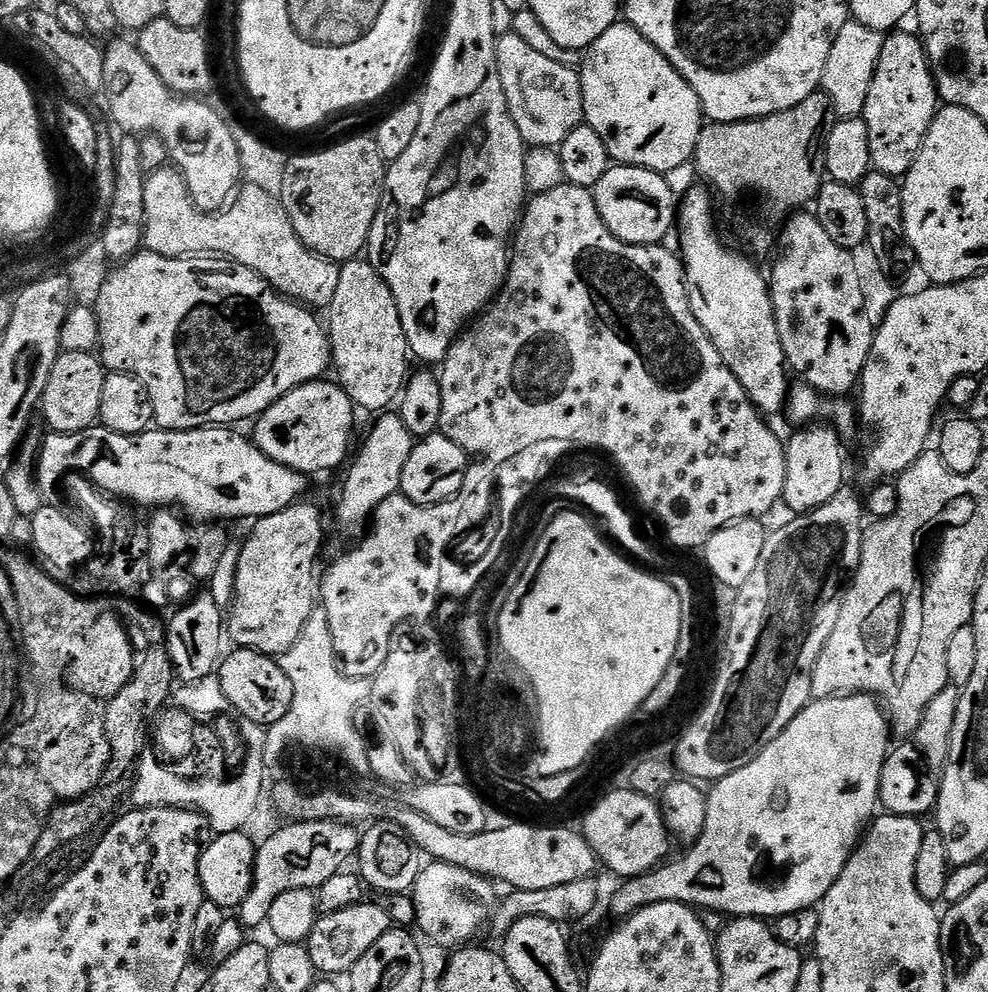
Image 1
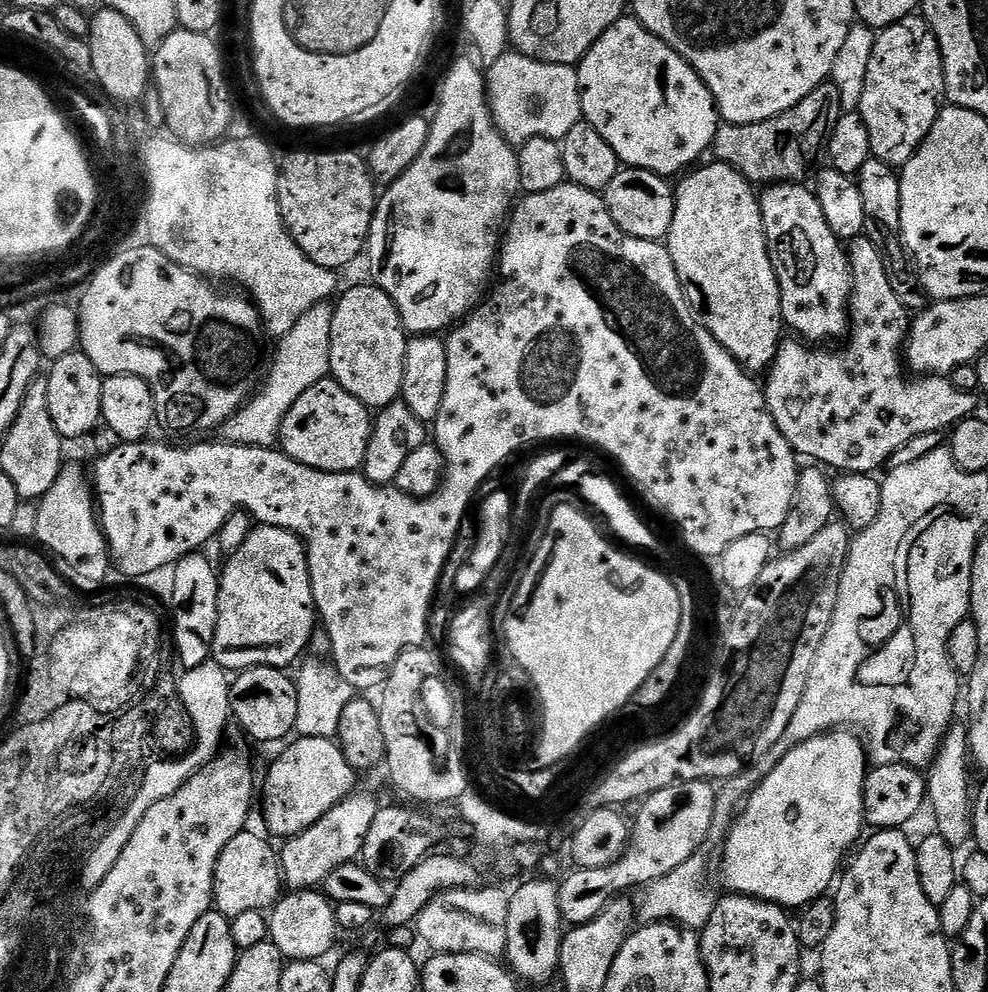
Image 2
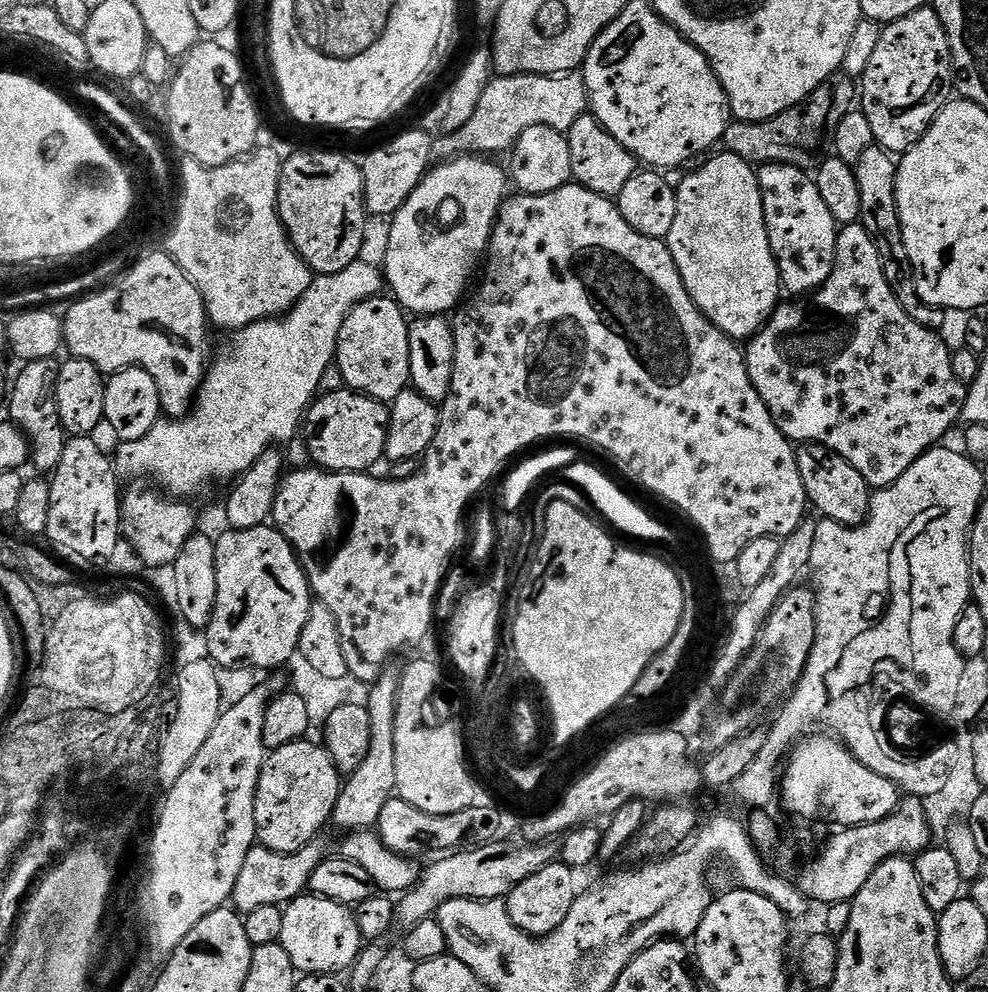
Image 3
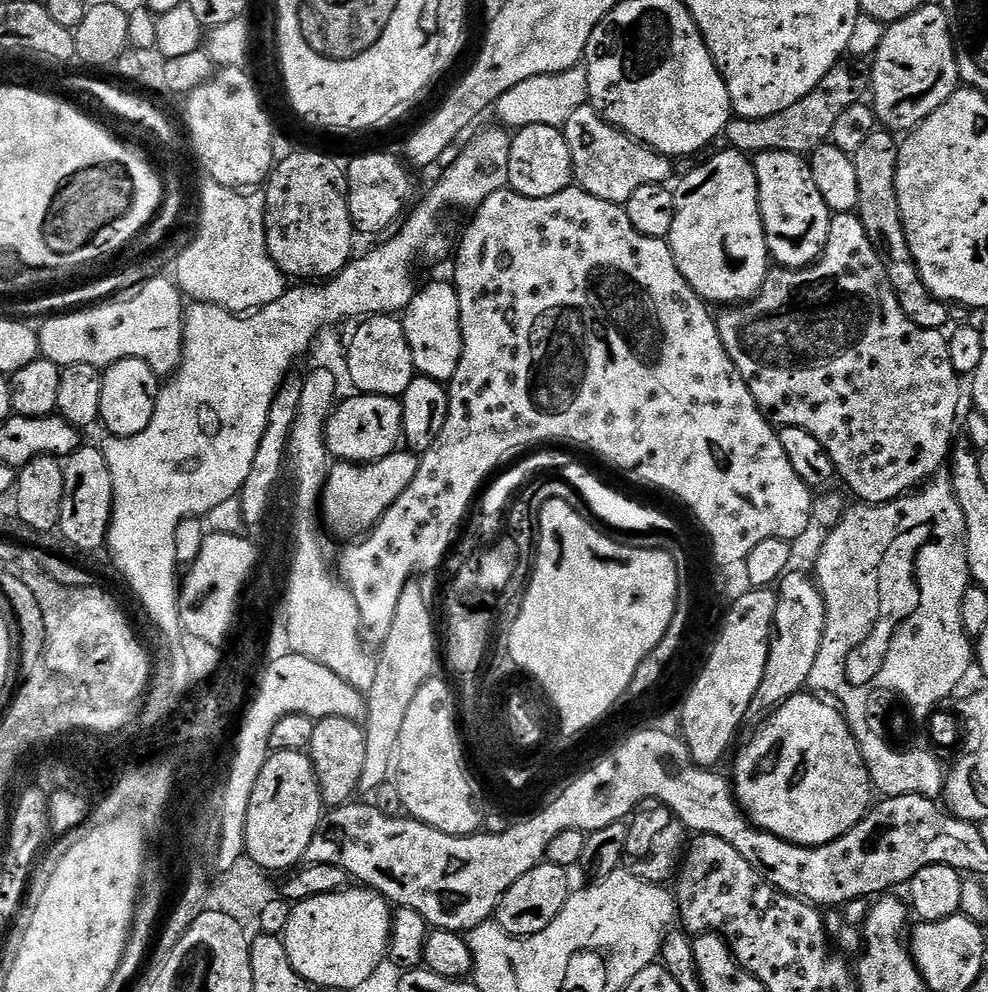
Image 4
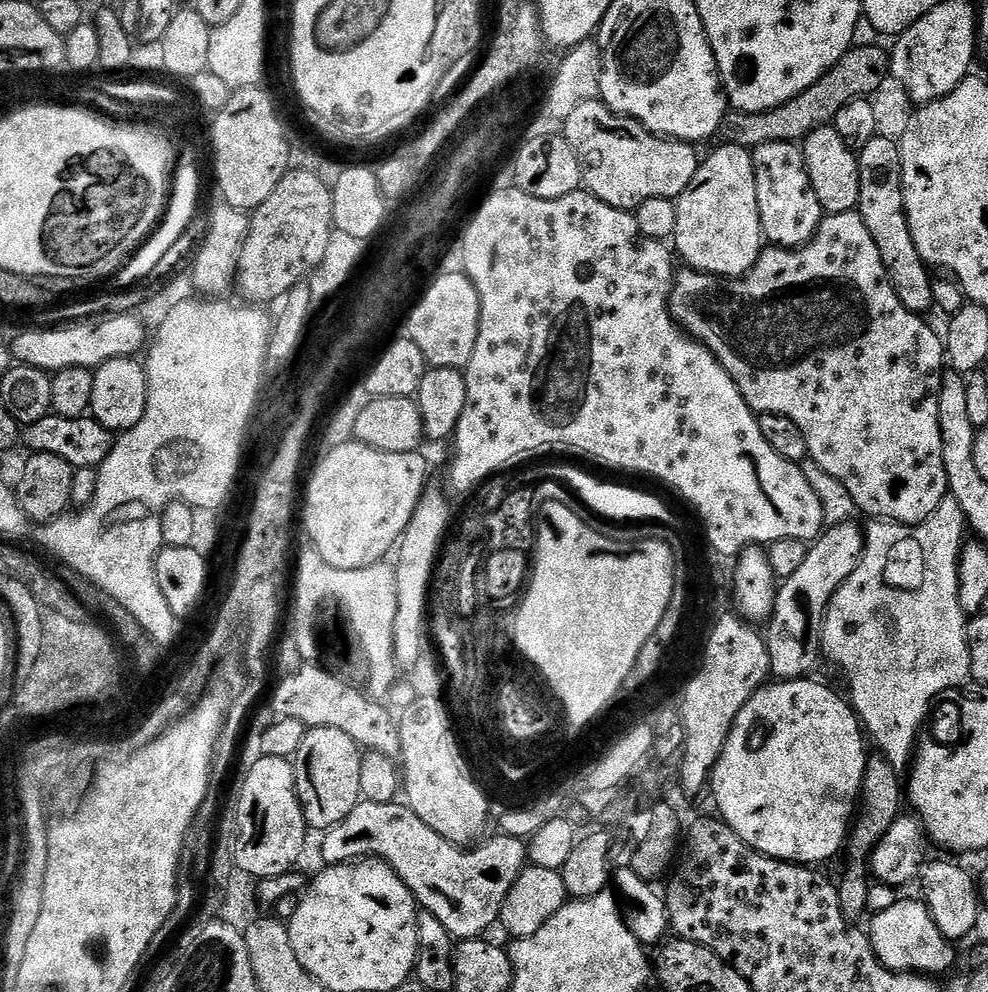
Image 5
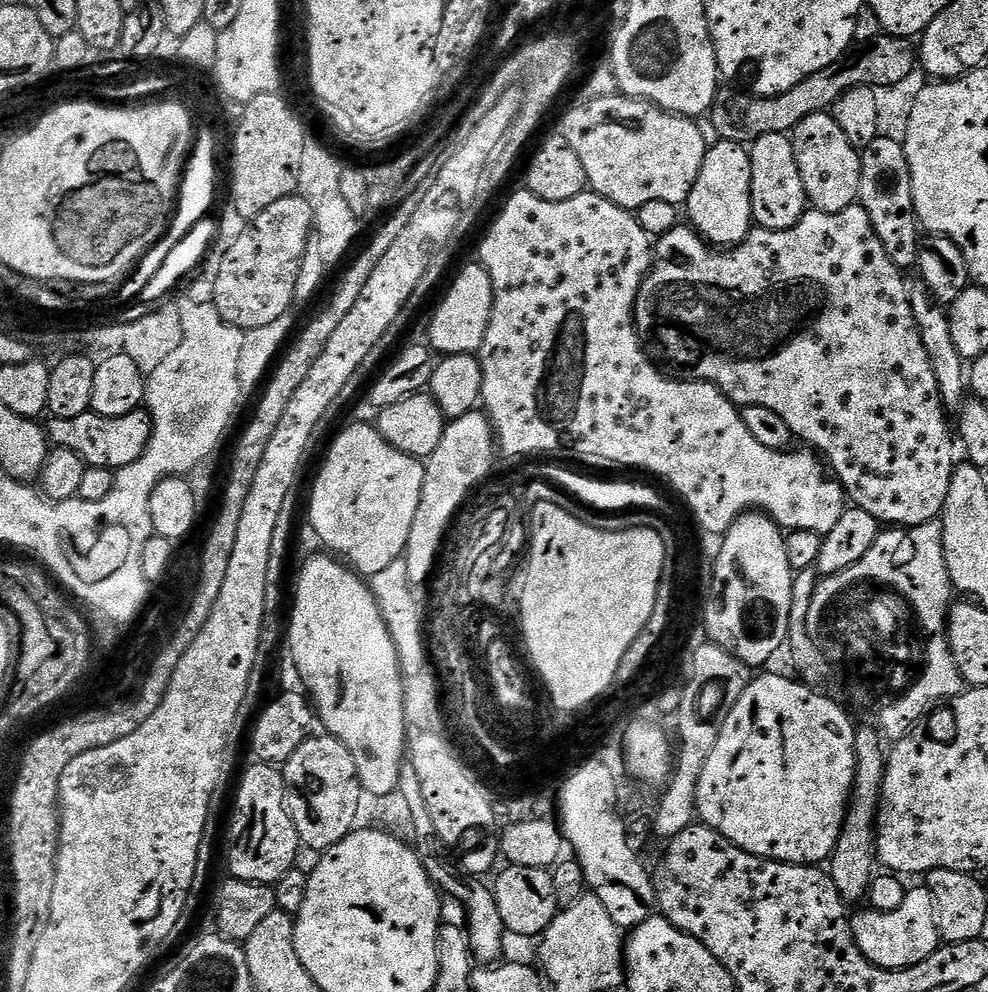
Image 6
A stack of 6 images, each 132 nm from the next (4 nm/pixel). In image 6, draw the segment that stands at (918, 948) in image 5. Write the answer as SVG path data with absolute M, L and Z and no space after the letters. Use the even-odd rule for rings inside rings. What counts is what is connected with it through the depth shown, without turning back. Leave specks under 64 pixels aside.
M920 886L905 895L902 906L898 906L898 910L890 910L889 912L878 912L875 910L867 910L868 912L860 912L851 917L852 933L858 942L858 946L862 950L862 954L871 962L880 968L909 968L918 962L922 962L926 958L930 958L930 954L934 954L934 950L940 947L942 941L940 939L940 926L936 923L936 900L928 891L927 887Z

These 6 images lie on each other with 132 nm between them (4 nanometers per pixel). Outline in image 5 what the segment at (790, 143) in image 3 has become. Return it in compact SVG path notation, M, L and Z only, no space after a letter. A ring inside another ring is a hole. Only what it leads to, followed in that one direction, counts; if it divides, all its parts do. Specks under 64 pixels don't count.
M866 46L865 48L851 47L848 53L835 64L822 78L818 78L818 82L814 82L814 86L810 86L806 90L802 90L802 94L798 94L794 98L790 98L790 102L786 102L782 106L778 106L774 110L766 110L765 112L738 112L729 111L724 117L722 125L722 136L729 144L736 144L739 148L753 149L762 146L766 142L802 142L814 130L831 125L835 121L838 110L842 110L842 106L846 106L852 100L862 100L870 98L878 90L878 86L882 86L882 82L889 79L890 76L890 56L887 51L882 50L880 46Z

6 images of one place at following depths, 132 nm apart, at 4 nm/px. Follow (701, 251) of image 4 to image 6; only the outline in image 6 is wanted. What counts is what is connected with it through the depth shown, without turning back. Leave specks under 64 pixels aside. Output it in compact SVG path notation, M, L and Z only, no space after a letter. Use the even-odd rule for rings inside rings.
M717 139L715 143L709 147L702 170L698 170L698 178L688 195L686 220L709 244L735 246L743 242L754 227L750 198L750 151L733 140Z

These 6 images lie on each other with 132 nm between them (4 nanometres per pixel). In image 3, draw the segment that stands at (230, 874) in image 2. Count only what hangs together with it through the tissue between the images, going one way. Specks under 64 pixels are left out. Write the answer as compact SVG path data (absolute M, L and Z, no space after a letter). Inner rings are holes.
M320 838L314 839L297 852L275 852L263 846L252 848L250 854L246 854L246 862L242 862L238 882L234 882L231 907L243 914L258 910L258 906L287 906L305 895L310 874L314 874L316 867L329 855L322 841Z

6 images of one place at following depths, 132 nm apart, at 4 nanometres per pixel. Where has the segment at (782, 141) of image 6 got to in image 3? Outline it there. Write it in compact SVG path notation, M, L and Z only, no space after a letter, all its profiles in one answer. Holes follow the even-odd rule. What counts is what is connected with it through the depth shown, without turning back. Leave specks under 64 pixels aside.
M765 164L756 174L770 250L780 271L780 283L792 294L811 294L821 288L836 261L836 219L822 202L815 179L804 172L794 164Z

